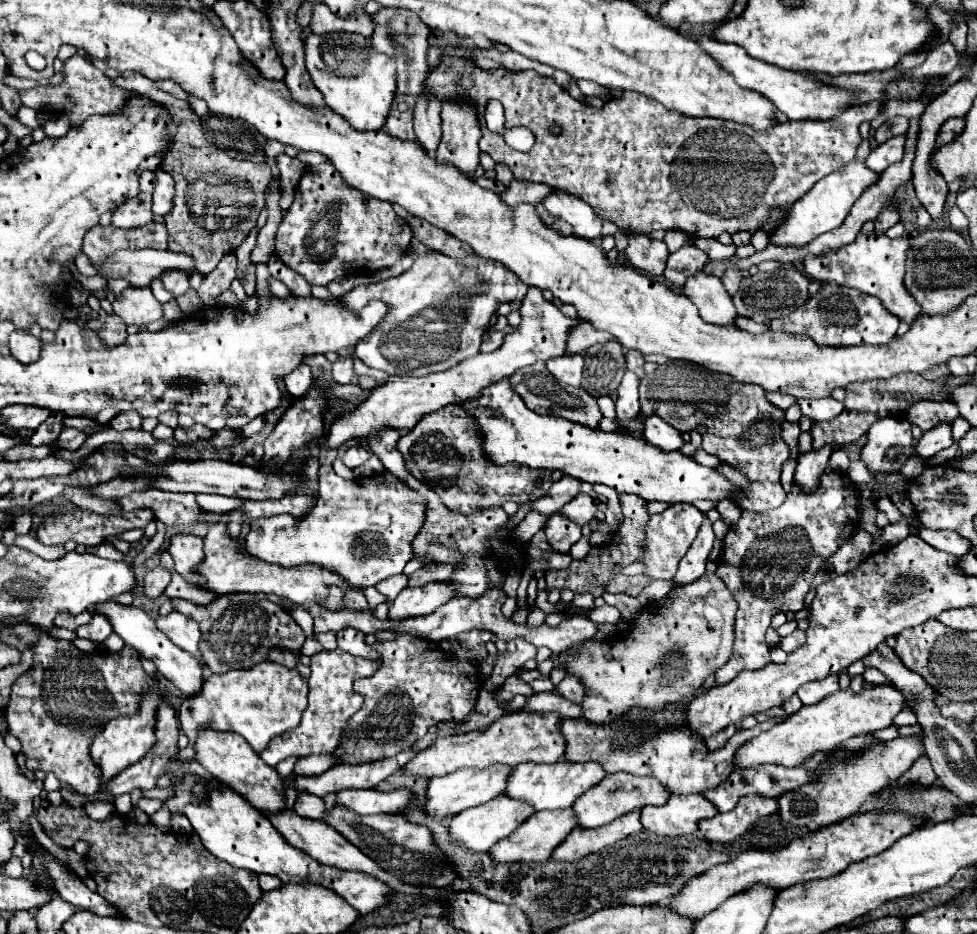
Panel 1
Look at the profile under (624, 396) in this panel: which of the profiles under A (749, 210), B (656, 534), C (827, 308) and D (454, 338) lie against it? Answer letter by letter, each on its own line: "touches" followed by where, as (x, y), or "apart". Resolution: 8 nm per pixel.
A: apart
B: apart
C: apart
D: apart

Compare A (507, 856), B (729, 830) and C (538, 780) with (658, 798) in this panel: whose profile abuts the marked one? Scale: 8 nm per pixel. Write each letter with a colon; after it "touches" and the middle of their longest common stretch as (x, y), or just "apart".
A: touches (574, 816)
B: apart
C: touches (588, 789)

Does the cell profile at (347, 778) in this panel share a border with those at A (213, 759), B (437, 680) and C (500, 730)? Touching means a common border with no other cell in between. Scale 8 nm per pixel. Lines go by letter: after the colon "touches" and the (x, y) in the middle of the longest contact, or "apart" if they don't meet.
A: touches (285, 797)
B: touches (376, 759)
C: touches (410, 759)

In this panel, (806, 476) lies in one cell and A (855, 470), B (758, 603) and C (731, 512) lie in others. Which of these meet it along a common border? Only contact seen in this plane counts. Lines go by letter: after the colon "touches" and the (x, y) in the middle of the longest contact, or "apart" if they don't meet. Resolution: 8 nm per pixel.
A: apart
B: touches (811, 493)
C: apart

